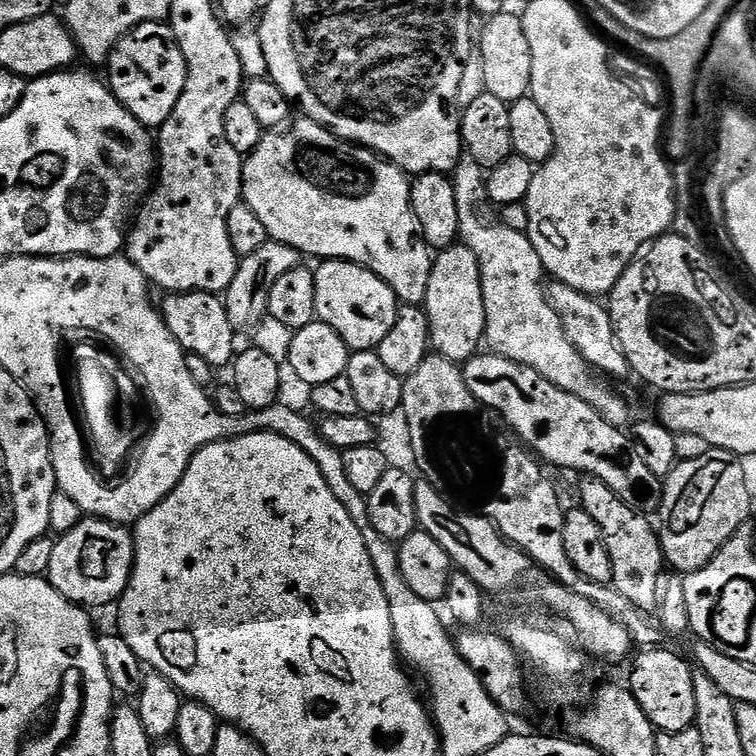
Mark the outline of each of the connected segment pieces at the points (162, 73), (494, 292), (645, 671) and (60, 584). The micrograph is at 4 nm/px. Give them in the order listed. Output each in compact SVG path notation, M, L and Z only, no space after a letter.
M167 23L140 24L132 31L127 32L112 49L106 65L106 83L112 93L142 122L149 130L158 130L174 114L174 106L178 106L178 98L182 98L182 90L186 86L186 58L182 58L182 50L174 38L171 27Z
M465 163L453 173L452 181L458 209L458 240L474 254L482 278L482 302L486 306L484 335L486 344L492 347L489 349L582 398L582 402L594 406L610 426L627 429L634 420L631 406L618 393L611 392L606 385L595 380L593 369L581 358L578 350L574 350L570 338L566 338L566 330L562 330L562 322L548 301L546 273L527 232L510 230L510 226L498 218L488 201L488 186L479 165Z
M652 646L636 660L636 669L626 681L632 696L642 706L646 718L650 718L657 732L677 732L693 727L696 722L694 682L691 681L693 667L689 661L667 652L664 646Z
M91 518L81 519L80 524L56 540L46 579L74 604L87 606L89 609L100 608L103 604L115 605L128 585L135 549L136 547L132 544L132 532L125 525Z

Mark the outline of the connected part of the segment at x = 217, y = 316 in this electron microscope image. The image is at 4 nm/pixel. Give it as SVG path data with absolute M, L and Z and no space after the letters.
M178 292L163 298L164 305L159 305L158 311L164 317L170 334L174 334L185 353L189 357L197 356L198 359L205 360L212 368L227 369L238 352L238 334L230 326L223 299L211 292Z

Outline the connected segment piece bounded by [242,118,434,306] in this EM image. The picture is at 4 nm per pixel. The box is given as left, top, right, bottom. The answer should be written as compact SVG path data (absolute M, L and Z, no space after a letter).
M293 119L283 130L261 135L260 145L244 162L243 203L258 214L262 226L266 226L269 241L290 246L305 257L320 256L321 261L348 260L351 264L361 264L394 290L401 305L423 305L434 252L416 227L409 173L377 152L338 139L318 122L299 119Z

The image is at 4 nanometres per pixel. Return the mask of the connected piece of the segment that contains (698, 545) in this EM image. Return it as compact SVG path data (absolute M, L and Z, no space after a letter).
M714 448L711 452L702 454L702 458L697 458L695 462L677 463L675 470L666 477L664 497L658 513L658 531L669 569L687 574L705 568L716 557L716 551L749 519L752 496L748 493L748 476L740 464L743 464L741 457L733 452L723 452L720 448Z

